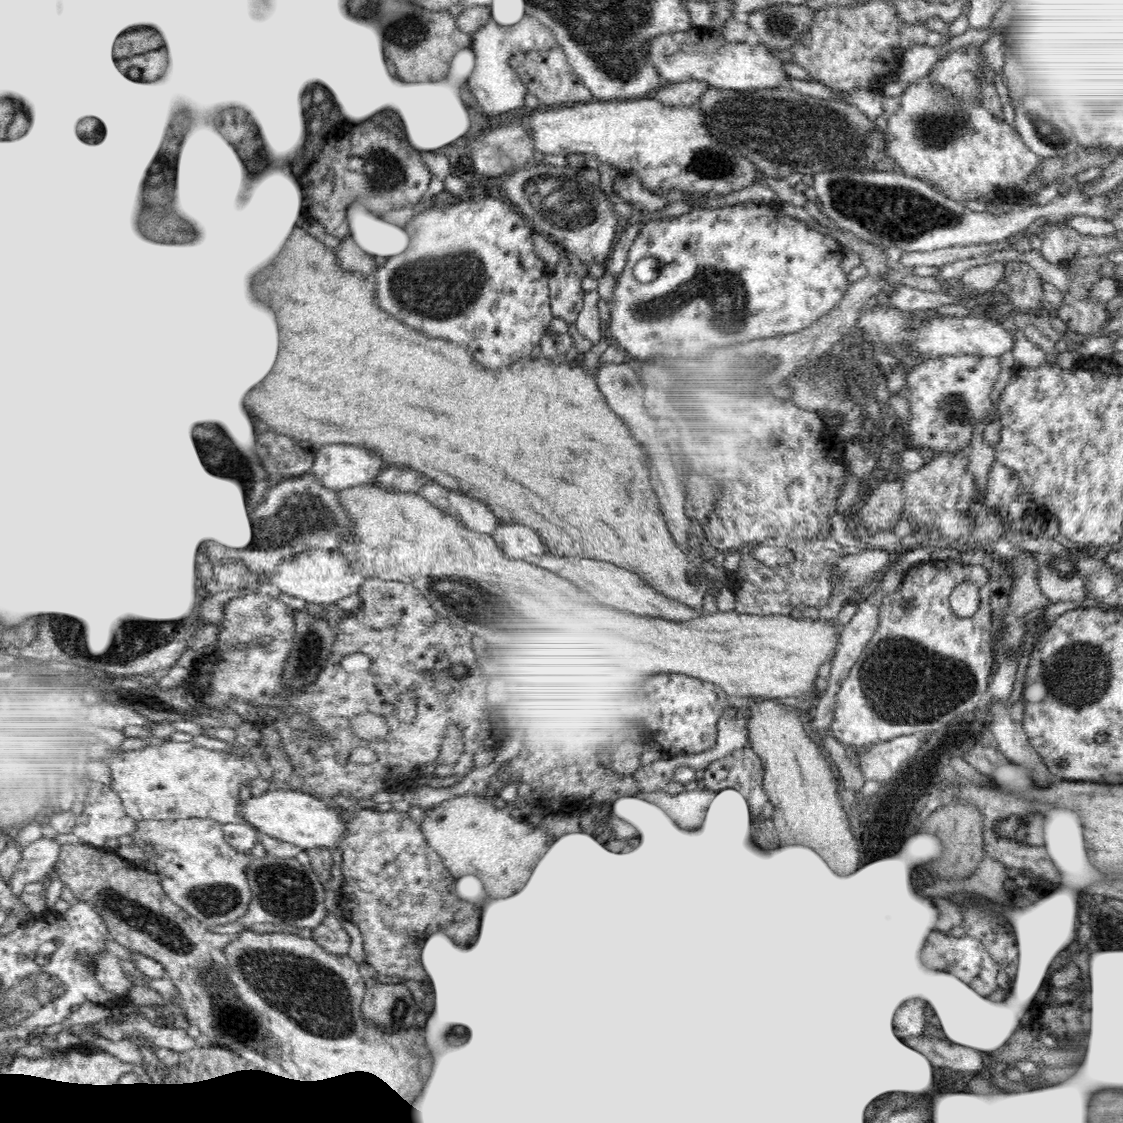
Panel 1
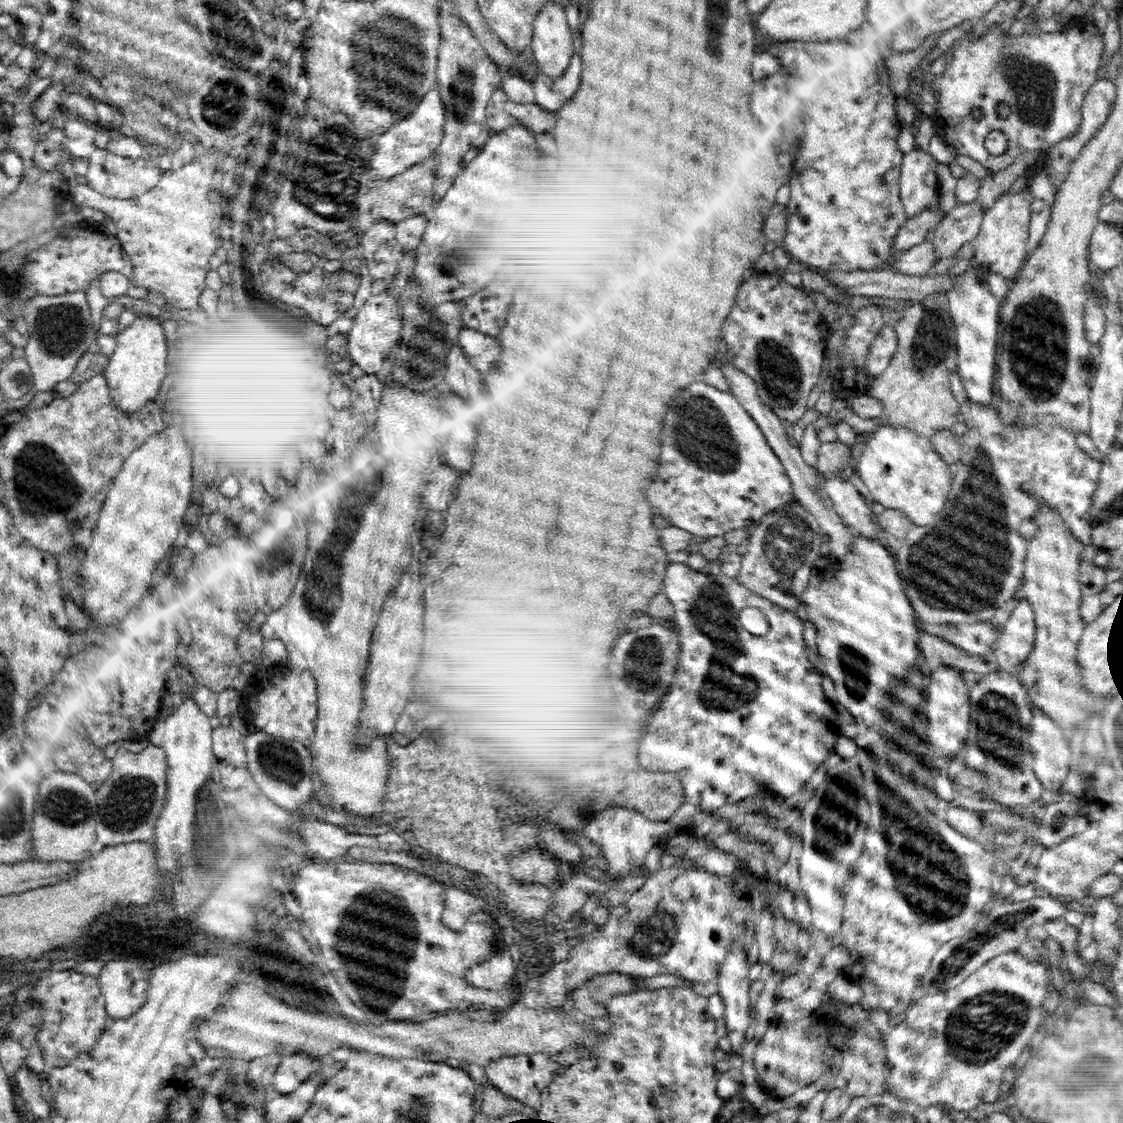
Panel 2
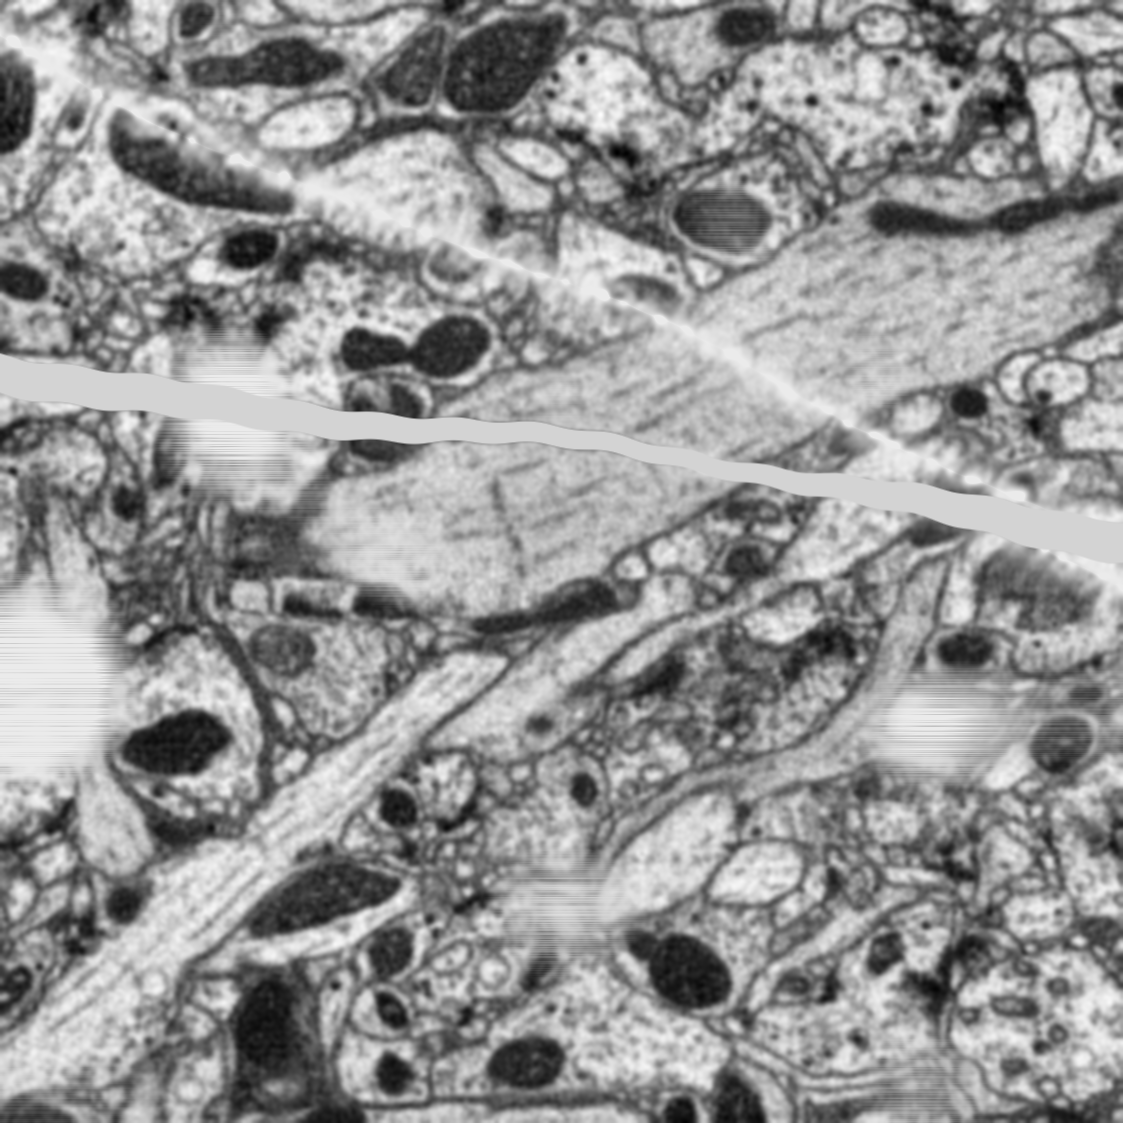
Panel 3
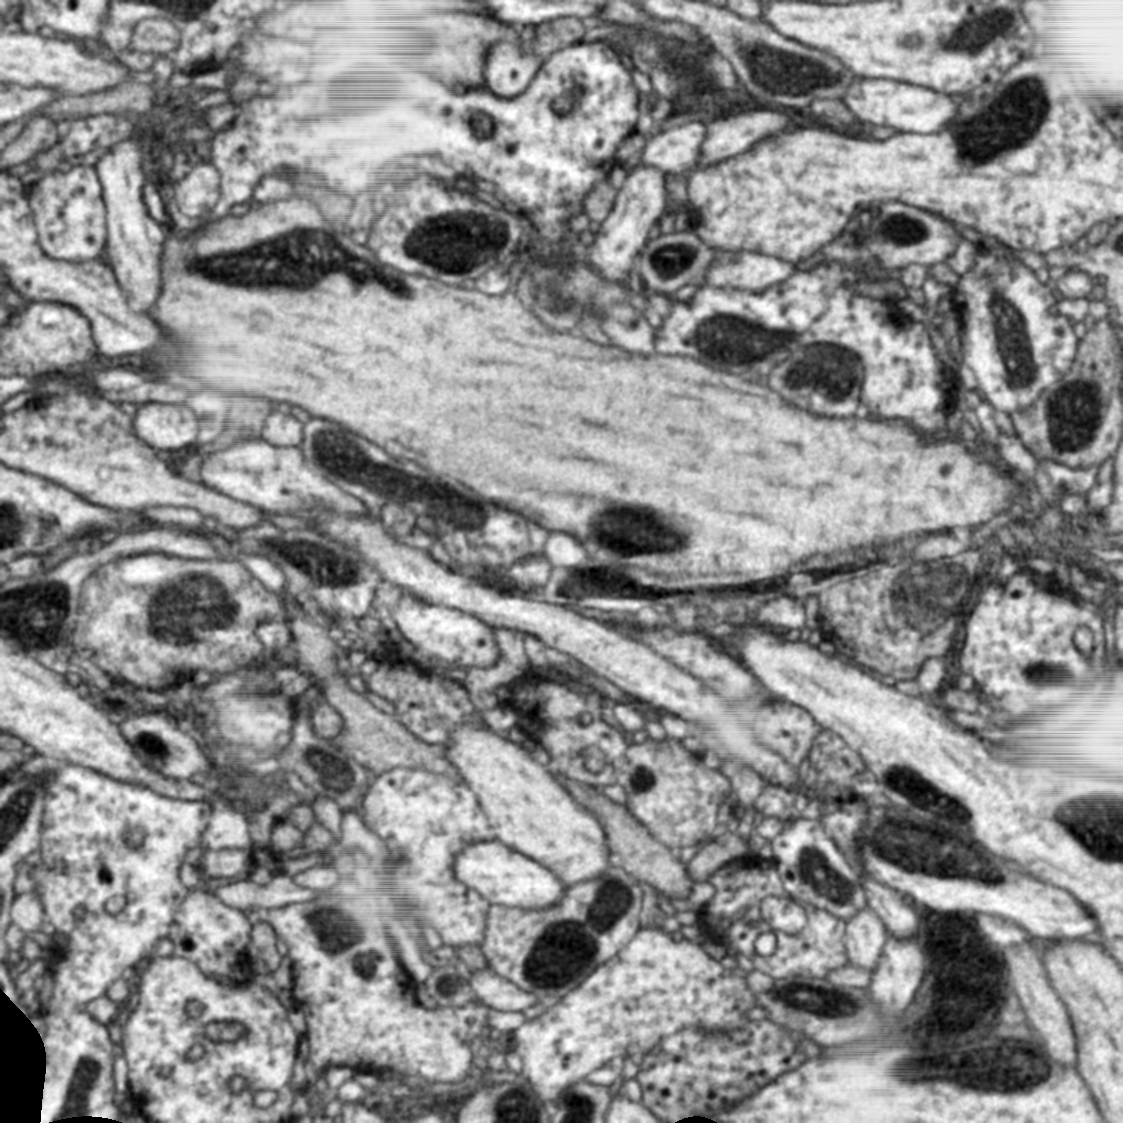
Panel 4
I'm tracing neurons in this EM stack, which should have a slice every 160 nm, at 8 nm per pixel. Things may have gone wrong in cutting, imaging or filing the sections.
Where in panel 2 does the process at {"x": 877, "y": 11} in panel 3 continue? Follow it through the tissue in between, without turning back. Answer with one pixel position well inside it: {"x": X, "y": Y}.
{"x": 917, "y": 185}

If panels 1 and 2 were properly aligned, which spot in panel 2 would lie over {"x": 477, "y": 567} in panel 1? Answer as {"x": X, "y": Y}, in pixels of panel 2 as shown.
{"x": 402, "y": 465}

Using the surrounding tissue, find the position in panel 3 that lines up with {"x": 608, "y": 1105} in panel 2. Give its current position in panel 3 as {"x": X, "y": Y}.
{"x": 6, "y": 553}

